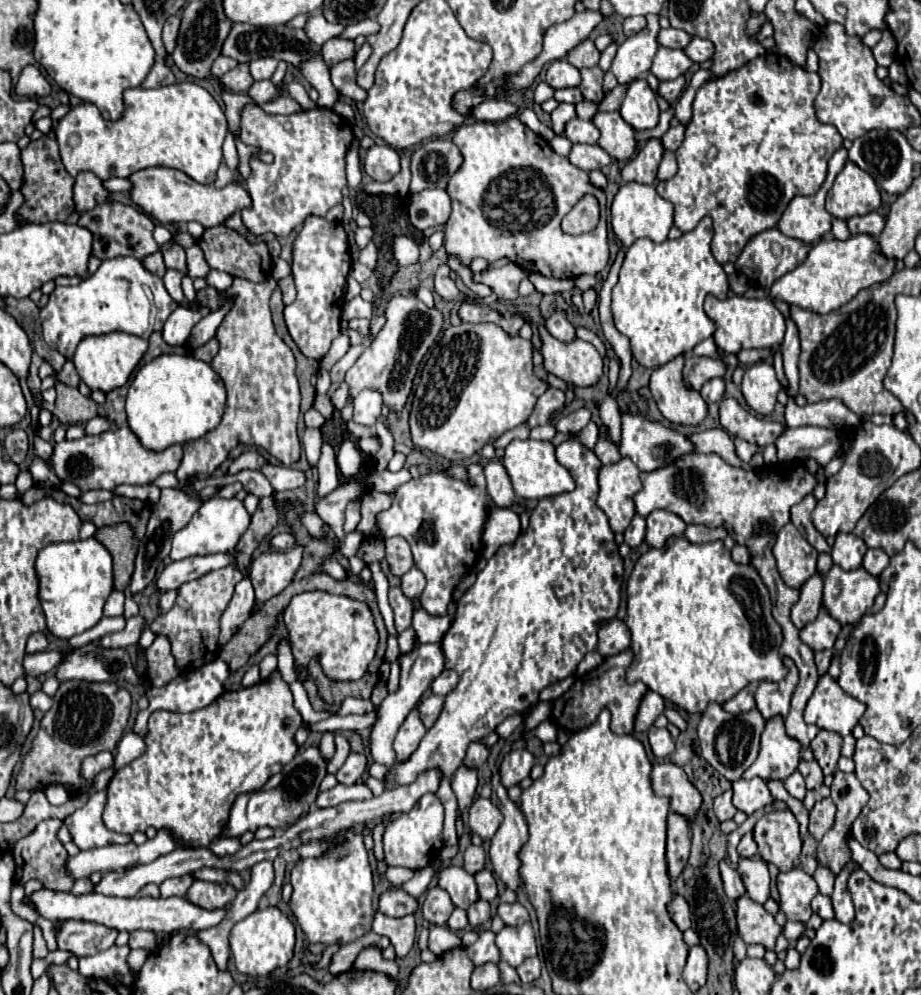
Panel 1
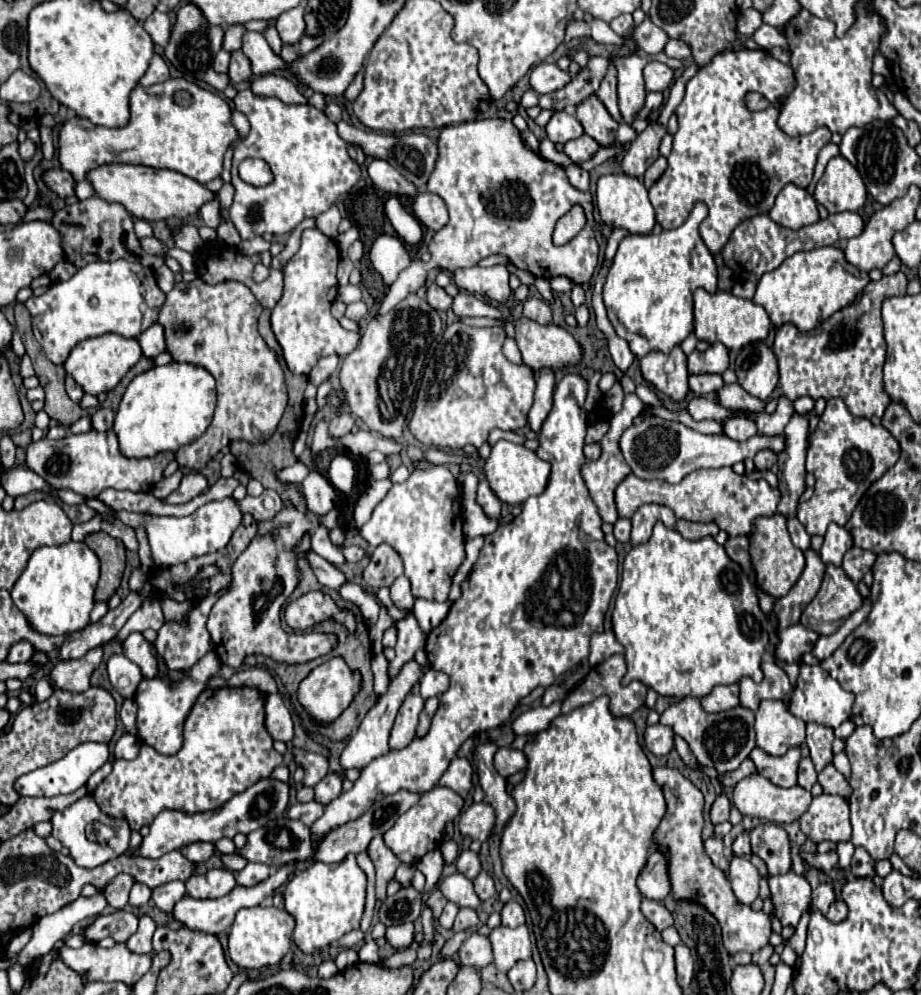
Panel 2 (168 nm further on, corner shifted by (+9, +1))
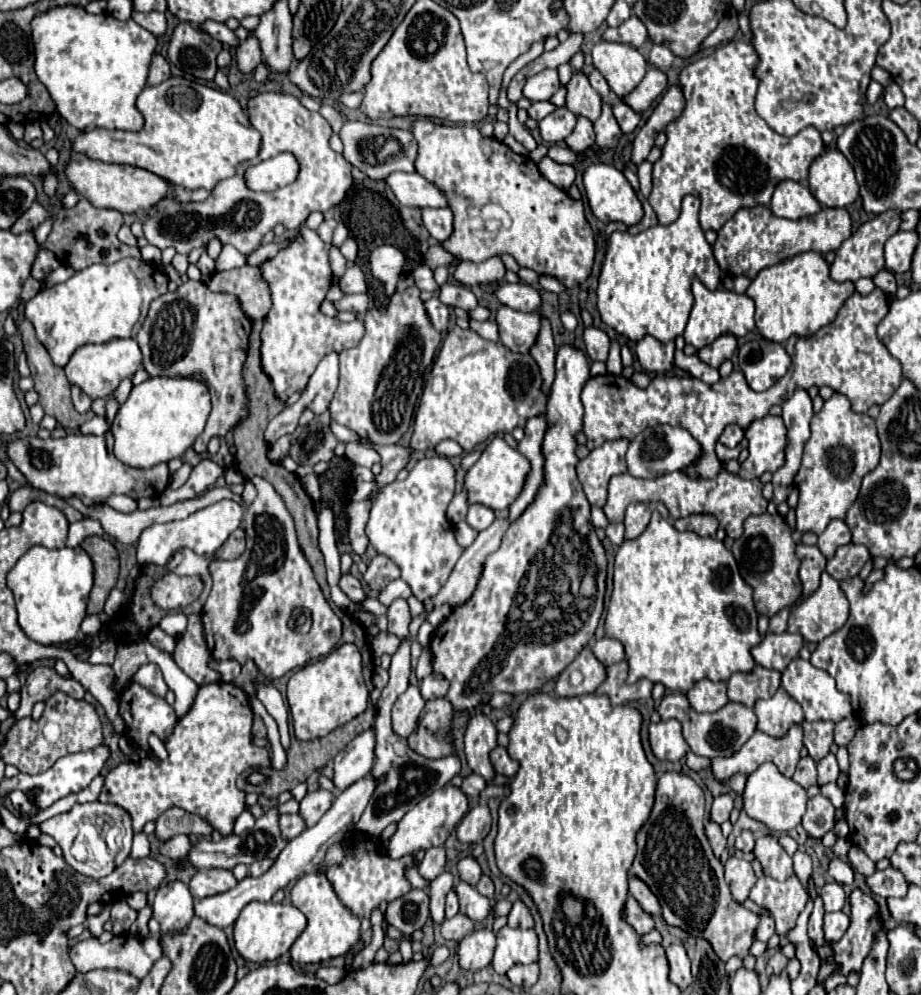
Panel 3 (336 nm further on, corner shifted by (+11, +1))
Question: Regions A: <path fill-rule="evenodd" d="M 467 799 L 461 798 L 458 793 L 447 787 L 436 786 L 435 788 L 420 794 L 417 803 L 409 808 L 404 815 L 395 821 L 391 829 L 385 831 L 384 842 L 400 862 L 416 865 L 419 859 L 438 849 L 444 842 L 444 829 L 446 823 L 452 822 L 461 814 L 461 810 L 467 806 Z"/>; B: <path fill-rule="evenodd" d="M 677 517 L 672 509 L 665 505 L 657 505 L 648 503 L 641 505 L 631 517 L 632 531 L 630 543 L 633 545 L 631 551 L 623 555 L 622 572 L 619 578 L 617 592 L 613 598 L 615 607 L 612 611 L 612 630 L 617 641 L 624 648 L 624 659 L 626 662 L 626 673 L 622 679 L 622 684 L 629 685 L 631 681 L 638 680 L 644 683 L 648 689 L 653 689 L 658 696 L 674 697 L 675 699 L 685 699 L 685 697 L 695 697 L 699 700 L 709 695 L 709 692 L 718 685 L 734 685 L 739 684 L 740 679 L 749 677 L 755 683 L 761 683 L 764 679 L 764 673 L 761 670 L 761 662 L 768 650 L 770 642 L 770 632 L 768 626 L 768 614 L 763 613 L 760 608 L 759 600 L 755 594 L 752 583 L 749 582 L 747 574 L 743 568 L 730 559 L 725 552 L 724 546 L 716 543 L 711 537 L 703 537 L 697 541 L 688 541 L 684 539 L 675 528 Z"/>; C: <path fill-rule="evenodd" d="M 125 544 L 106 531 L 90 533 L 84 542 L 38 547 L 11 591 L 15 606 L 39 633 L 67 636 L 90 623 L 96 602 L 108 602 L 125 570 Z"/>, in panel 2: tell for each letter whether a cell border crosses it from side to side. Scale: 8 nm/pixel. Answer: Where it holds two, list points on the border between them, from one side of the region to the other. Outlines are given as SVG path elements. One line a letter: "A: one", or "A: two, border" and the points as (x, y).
A: one
B: two, border (673, 529), (659, 520), (652, 527), (648, 539), (633, 546)
C: two, border (84, 541), (96, 555), (99, 562), (99, 577), (93, 594), (95, 602)

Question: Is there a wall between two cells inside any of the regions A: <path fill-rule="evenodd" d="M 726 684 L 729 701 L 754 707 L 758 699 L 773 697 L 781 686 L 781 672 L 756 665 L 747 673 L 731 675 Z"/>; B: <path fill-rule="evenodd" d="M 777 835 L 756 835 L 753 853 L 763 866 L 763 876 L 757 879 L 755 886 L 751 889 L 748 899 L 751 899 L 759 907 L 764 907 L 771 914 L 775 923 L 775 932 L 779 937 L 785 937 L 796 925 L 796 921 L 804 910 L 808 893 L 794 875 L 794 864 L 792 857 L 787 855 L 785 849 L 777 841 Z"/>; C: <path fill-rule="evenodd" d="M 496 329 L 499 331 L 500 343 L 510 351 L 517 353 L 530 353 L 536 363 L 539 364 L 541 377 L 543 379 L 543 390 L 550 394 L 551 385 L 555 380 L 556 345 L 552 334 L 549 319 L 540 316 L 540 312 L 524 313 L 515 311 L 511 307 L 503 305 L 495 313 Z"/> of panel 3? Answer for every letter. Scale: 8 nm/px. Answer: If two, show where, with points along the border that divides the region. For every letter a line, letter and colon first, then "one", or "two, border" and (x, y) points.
A: one
B: two, border (793, 874), (782, 881), (772, 876), (763, 876)
C: two, border (540, 316), (538, 332), (528, 352)

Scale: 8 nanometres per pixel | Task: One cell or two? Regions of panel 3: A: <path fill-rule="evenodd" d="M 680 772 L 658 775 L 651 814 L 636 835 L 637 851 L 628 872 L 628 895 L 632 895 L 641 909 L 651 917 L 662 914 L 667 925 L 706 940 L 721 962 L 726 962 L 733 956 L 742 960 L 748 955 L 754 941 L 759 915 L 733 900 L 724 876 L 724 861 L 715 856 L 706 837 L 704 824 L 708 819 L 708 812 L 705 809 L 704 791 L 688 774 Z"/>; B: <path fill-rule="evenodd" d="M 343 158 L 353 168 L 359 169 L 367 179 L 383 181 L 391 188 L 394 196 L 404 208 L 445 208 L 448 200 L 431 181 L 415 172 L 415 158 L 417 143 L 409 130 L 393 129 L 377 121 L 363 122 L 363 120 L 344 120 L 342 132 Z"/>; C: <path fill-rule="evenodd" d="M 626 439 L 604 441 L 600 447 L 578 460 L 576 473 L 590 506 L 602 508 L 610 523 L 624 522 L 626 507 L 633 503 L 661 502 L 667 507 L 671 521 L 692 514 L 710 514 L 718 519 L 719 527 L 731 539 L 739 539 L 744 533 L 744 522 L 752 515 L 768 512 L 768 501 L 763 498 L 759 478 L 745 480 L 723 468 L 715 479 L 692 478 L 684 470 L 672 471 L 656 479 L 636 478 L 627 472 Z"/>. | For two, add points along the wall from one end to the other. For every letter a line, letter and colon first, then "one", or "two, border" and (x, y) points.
A: two, border (630, 876), (636, 876), (646, 884), (656, 898), (662, 913)
B: two, border (415, 172), (395, 171), (384, 181)
C: two, border (626, 472), (616, 474), (607, 483), (607, 496), (602, 508)

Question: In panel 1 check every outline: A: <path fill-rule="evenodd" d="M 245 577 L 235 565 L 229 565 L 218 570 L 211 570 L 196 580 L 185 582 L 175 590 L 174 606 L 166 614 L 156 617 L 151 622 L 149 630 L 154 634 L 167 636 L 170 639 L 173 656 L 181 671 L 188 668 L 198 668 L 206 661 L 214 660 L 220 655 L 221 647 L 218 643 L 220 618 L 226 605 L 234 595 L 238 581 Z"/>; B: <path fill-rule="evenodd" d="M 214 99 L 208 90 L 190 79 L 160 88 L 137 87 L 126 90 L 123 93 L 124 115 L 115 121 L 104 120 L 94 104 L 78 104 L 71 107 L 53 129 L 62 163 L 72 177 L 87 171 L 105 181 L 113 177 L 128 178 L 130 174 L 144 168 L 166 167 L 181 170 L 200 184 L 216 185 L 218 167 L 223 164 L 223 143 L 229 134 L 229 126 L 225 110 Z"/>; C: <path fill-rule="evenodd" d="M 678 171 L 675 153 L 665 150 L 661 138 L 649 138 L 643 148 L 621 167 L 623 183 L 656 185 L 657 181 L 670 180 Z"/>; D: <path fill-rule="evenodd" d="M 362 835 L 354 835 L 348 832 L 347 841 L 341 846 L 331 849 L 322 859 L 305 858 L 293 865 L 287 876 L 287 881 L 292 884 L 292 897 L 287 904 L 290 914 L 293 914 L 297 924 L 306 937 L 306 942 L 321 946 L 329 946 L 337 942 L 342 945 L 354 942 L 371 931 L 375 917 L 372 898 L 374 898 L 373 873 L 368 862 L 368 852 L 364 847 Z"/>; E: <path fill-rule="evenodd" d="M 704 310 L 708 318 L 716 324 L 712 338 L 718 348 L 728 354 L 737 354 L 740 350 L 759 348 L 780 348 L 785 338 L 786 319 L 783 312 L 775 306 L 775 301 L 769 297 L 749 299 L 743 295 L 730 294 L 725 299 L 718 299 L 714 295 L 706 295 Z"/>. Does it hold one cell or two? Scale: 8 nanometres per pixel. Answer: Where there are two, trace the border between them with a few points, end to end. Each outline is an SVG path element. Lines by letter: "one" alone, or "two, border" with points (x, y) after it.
A: one
B: one
C: two, border (665, 150), (659, 161), (656, 173), (657, 180)
D: one
E: one

